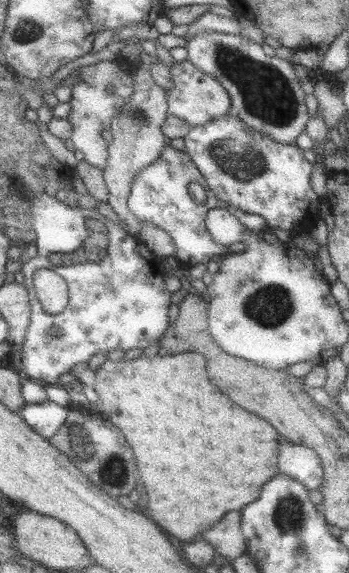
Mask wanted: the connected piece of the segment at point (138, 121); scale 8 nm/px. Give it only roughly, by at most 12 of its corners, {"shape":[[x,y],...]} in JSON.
{"shape":[[143,52],[135,94],[111,121],[108,203],[140,235],[128,202],[137,174],[167,146],[167,90]]}

